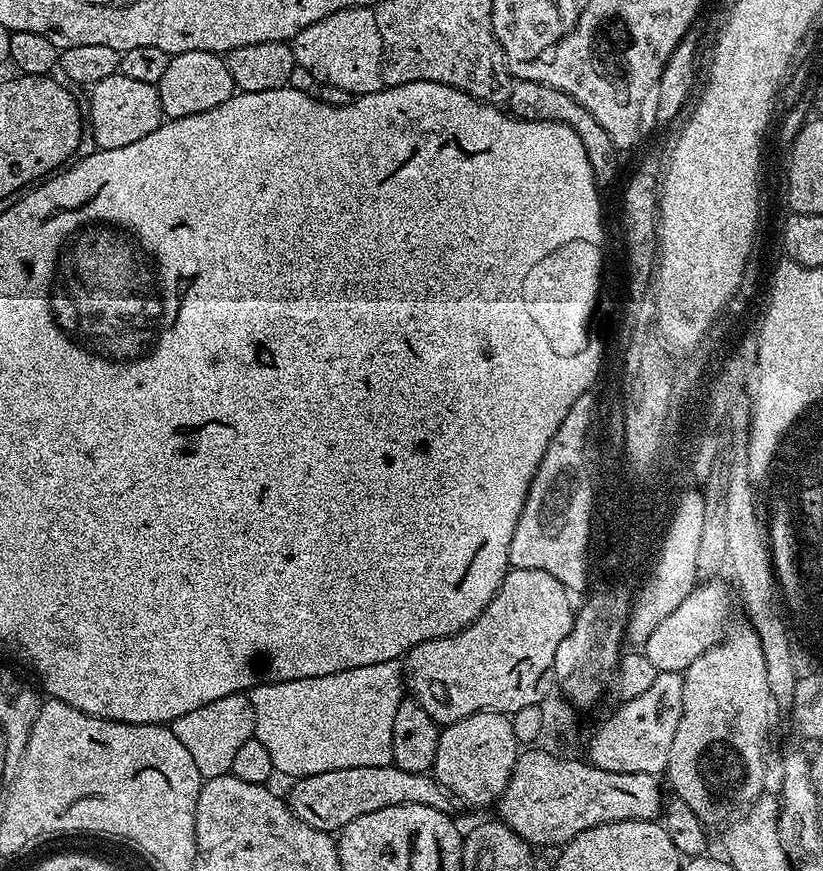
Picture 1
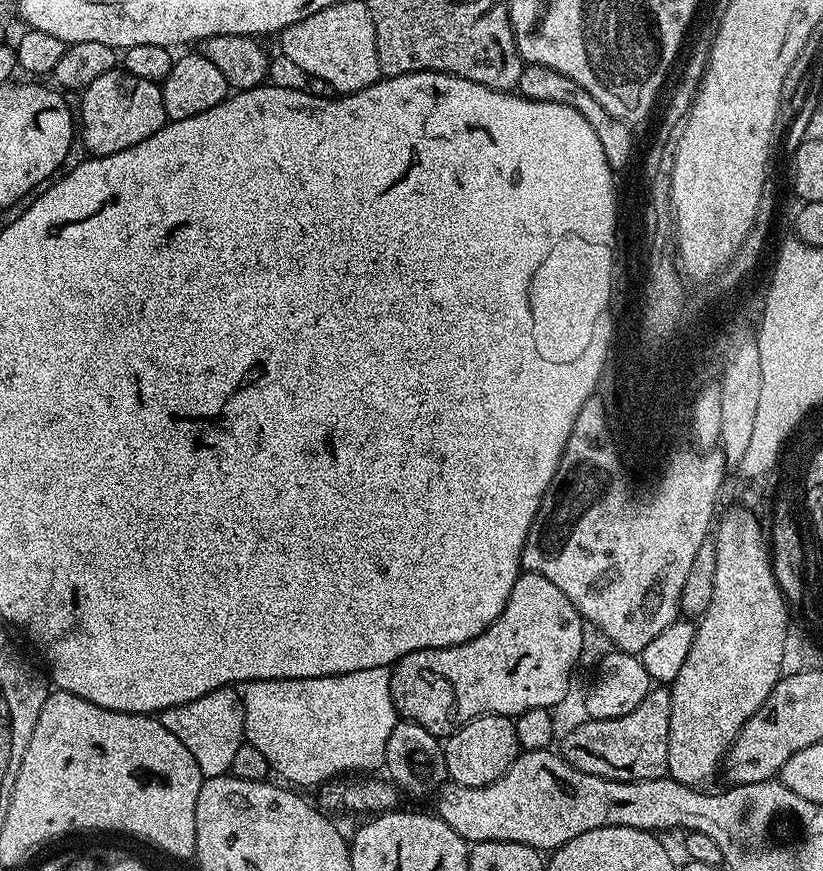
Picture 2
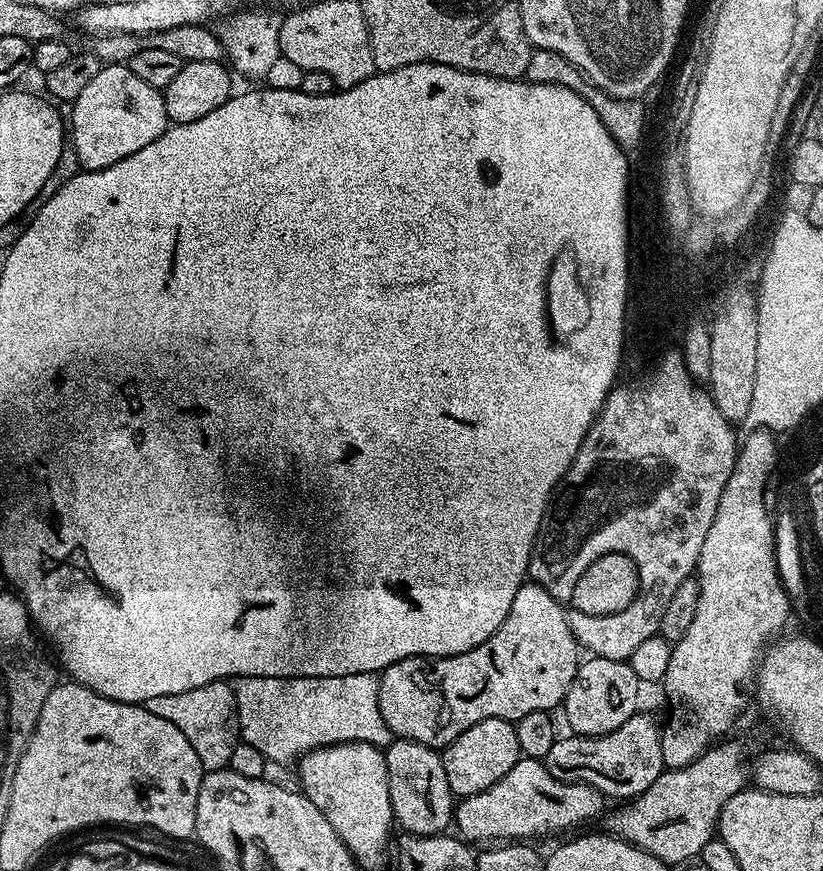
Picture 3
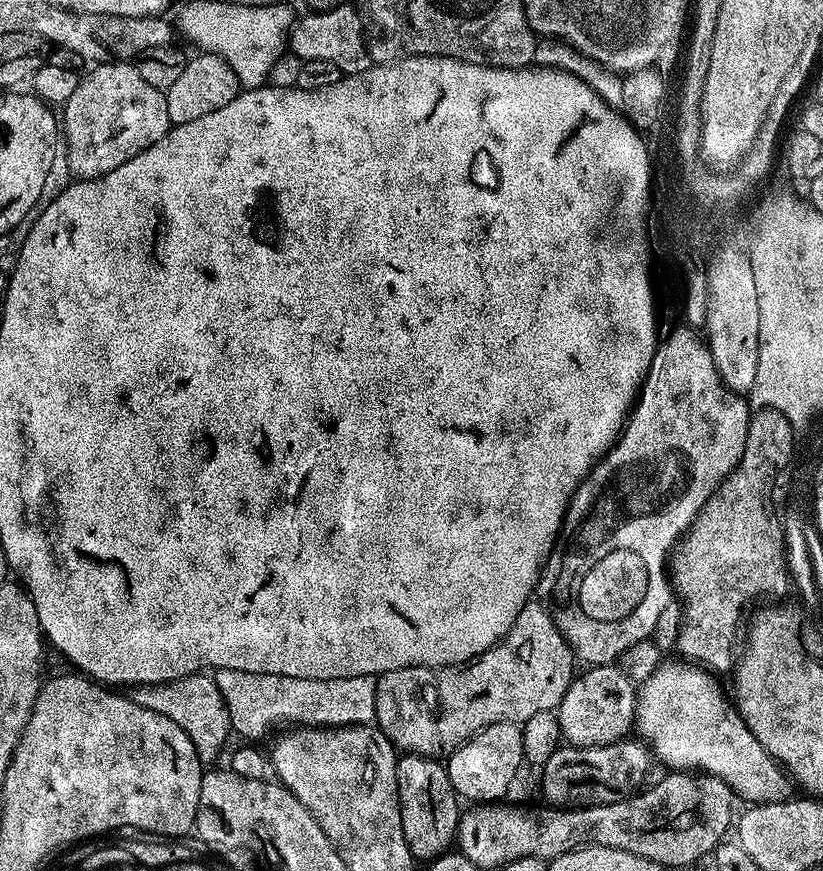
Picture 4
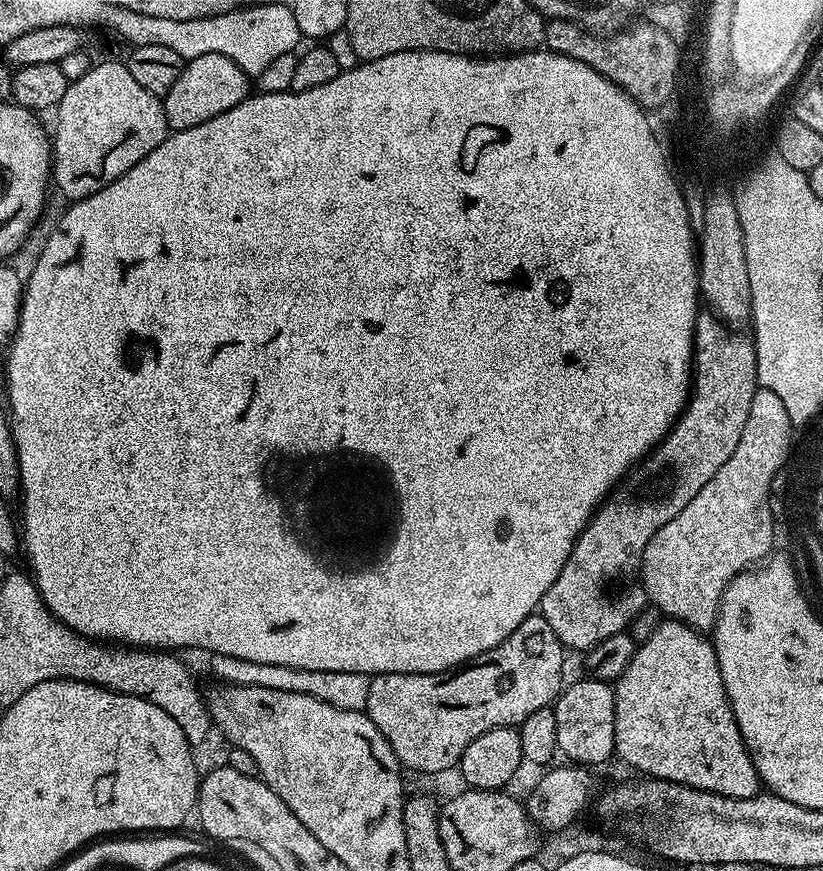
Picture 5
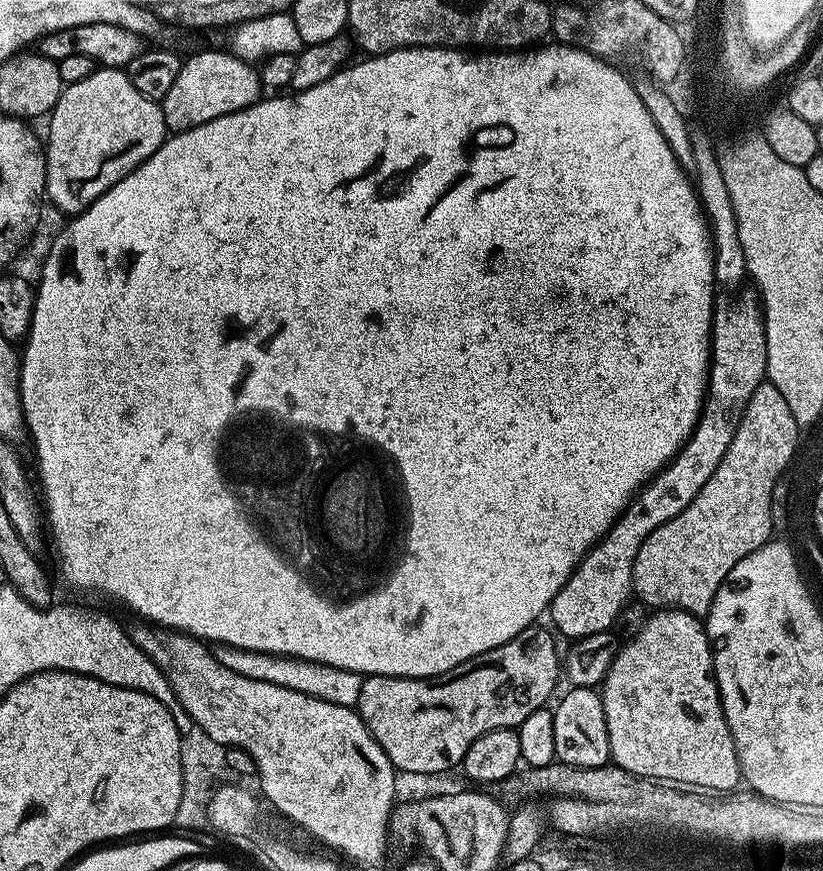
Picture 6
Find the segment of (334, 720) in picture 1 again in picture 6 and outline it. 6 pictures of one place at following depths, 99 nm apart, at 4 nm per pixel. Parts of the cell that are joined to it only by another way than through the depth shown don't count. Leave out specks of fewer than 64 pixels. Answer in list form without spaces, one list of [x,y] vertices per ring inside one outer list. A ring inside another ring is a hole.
[[[220,646],[215,649],[218,662],[238,674],[246,674],[246,678],[258,678],[258,682],[270,682],[274,686],[286,686],[286,690],[298,690],[302,694],[310,694],[310,698],[322,698],[322,702],[334,702],[338,706],[355,708],[358,694],[362,694],[364,676],[354,670],[342,670],[338,666],[330,666],[322,662],[299,660],[296,656],[272,656],[269,652],[247,652],[244,648]]]

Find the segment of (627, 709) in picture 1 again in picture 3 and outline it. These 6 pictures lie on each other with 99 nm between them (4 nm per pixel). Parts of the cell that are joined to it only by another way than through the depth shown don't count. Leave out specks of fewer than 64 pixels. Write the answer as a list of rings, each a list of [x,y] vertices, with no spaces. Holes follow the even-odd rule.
[[[637,712],[610,734],[559,737],[544,759],[550,774],[567,784],[588,784],[605,797],[629,800],[640,796],[665,771],[661,748],[661,727]]]

